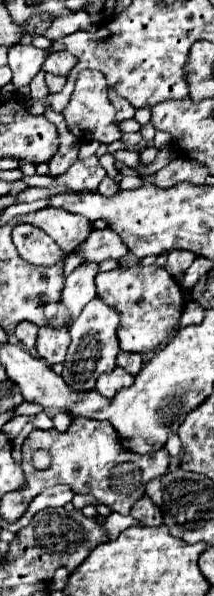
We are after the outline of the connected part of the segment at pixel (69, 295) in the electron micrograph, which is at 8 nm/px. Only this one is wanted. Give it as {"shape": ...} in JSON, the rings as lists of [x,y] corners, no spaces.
{"shape":[[[83,263],[67,277],[61,293],[61,301],[63,307],[69,311],[69,323],[75,317],[79,317],[81,309],[97,295],[93,281],[95,275],[97,275],[97,263]]]}

